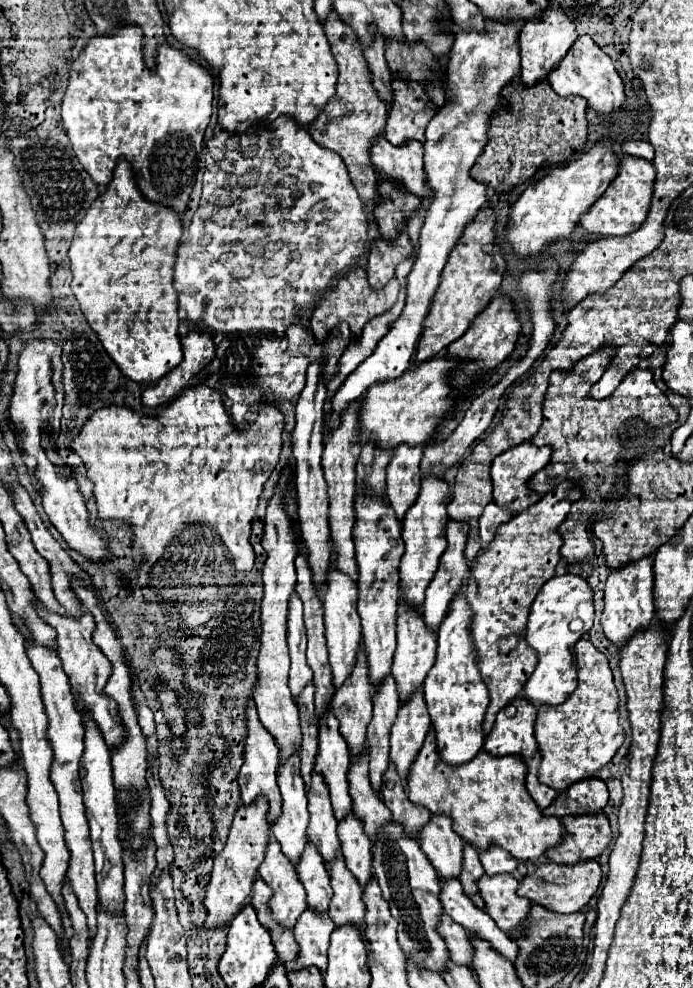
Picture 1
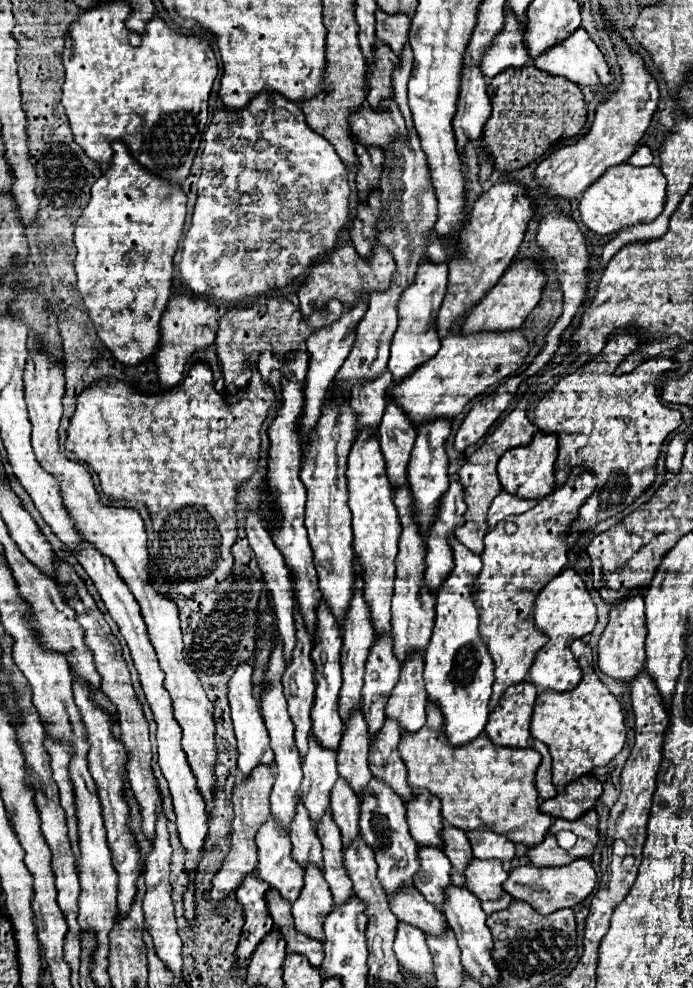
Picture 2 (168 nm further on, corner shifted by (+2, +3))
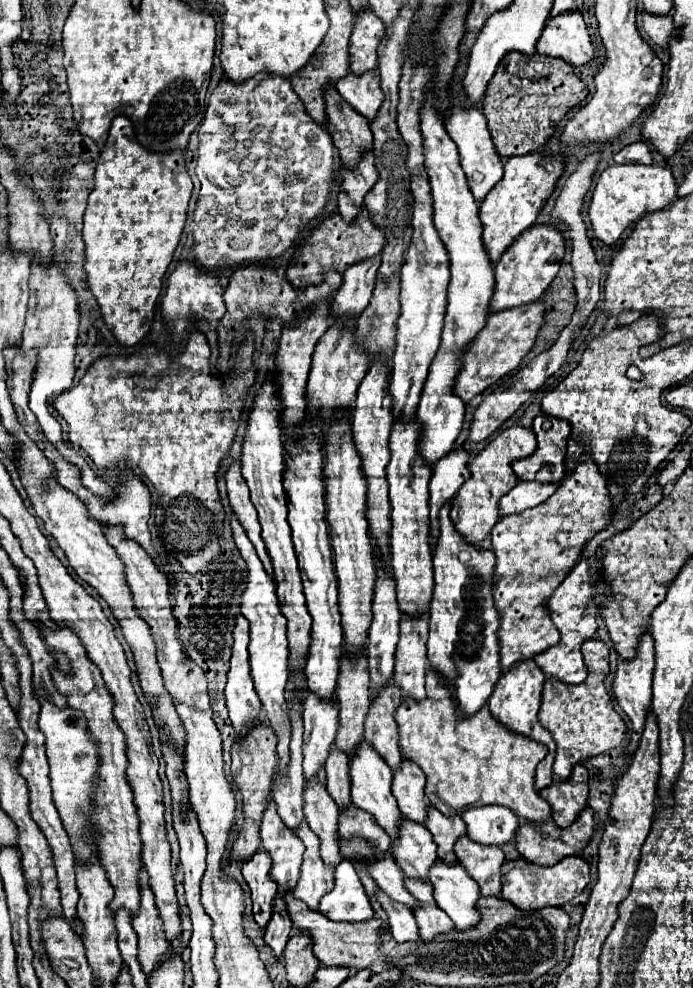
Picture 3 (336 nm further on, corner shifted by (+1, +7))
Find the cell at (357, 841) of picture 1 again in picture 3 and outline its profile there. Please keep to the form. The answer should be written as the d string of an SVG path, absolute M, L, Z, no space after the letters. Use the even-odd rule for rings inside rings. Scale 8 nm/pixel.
M334 746L328 756L326 776L328 776L328 794L336 800L340 810L346 810L352 804L350 800L350 758L344 756L344 752L336 750Z

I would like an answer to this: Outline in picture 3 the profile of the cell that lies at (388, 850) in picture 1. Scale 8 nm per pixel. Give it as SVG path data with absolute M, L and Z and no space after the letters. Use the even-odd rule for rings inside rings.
M360 744L360 748L356 750L356 758L350 760L350 780L352 780L352 802L356 808L368 812L374 816L374 820L378 822L378 826L392 838L392 842L398 838L400 834L400 808L398 802L392 794L392 776L394 772L388 768L388 764L384 764L382 756L376 754L376 750L370 744Z

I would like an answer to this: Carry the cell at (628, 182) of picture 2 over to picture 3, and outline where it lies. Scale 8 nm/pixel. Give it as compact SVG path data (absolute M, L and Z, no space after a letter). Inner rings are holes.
M612 164L596 180L596 188L592 192L588 208L588 218L592 222L594 234L604 244L614 244L620 238L620 234L628 228L628 224L670 206L674 198L676 198L676 182L668 168L656 164L650 166Z

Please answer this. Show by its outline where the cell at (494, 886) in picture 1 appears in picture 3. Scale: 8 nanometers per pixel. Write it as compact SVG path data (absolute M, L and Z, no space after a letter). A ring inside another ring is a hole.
M462 836L456 842L454 852L460 864L470 874L470 878L478 882L482 896L500 896L502 890L500 868L504 864L504 852L500 848L488 848Z

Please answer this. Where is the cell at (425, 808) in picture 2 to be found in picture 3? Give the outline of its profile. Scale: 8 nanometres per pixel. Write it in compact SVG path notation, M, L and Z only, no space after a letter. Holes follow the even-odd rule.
M402 760L402 766L394 772L392 794L398 800L402 816L418 824L424 824L428 818L428 802L424 786L426 786L424 772L416 764Z

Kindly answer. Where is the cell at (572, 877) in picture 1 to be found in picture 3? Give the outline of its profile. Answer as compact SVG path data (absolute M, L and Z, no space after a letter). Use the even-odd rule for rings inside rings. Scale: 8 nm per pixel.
M568 856L554 866L536 866L524 858L502 864L502 898L524 910L564 906L590 884L590 864L580 856Z

